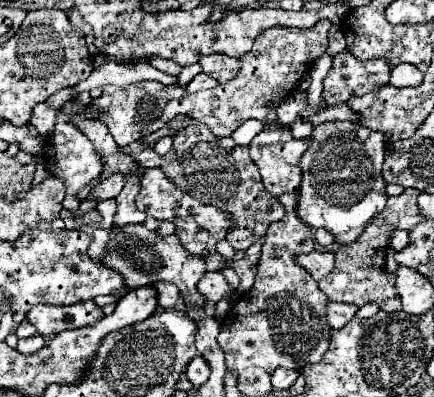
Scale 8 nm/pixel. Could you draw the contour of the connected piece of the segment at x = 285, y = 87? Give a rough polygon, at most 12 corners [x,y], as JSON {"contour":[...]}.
{"contour":[[329,19],[269,27],[239,57],[237,79],[165,105],[141,131],[177,115],[231,135],[265,123],[325,53]]}

